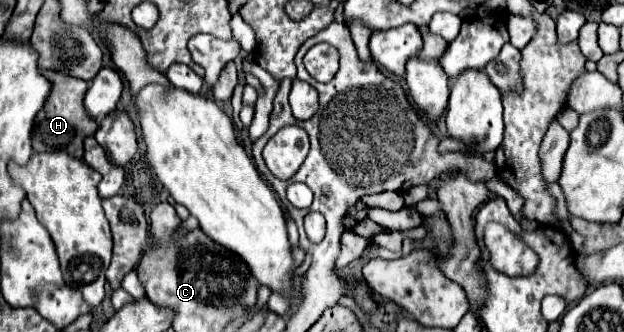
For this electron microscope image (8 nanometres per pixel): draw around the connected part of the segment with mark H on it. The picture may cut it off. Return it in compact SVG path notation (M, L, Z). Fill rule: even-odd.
M45 72L49 82L53 84L51 96L47 98L43 110L35 118L33 128L33 150L35 152L47 152L47 150L65 150L67 154L81 158L83 156L83 140L87 136L93 136L99 128L97 120L91 118L83 106L83 98L87 92L87 82L79 78L71 78L67 74L59 72Z

